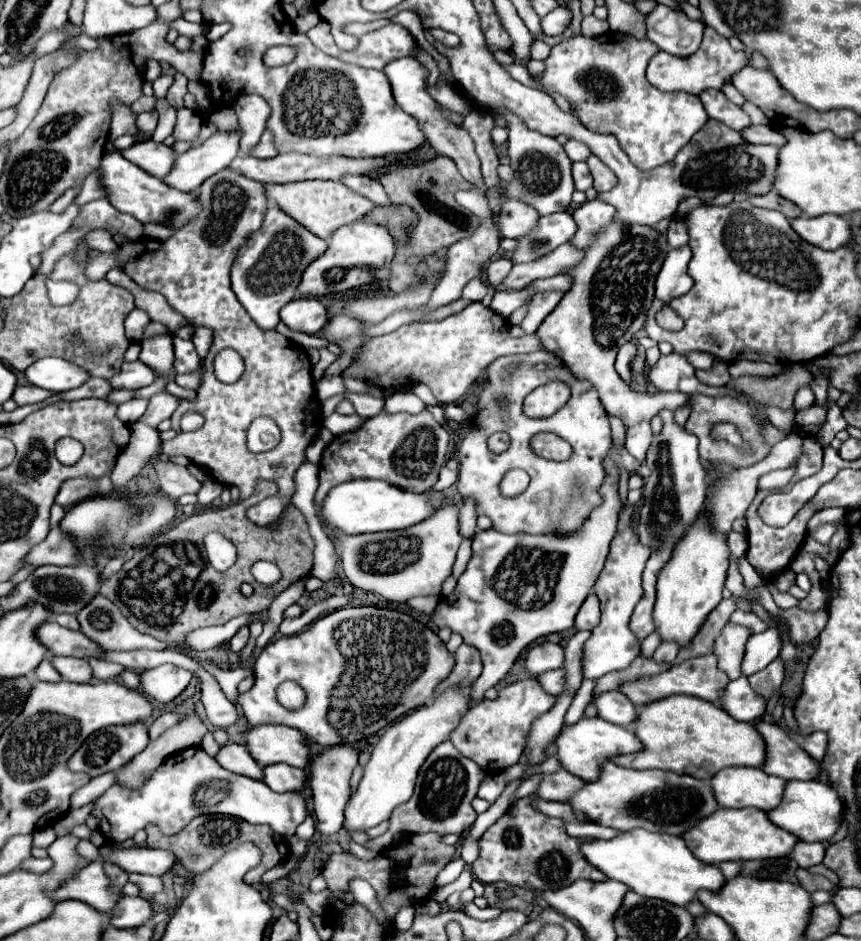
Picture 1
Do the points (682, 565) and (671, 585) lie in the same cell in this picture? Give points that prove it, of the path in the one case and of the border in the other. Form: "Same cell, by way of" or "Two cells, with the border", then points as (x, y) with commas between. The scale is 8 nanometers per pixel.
Same cell, by way of (675, 575)

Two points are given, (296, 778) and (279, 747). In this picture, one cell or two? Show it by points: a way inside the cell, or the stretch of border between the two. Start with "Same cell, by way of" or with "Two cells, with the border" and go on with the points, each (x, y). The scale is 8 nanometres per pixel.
Two cells, with the border (262, 767), (283, 763), (288, 764), (289, 766), (294, 766), (297, 768), (307, 770)

